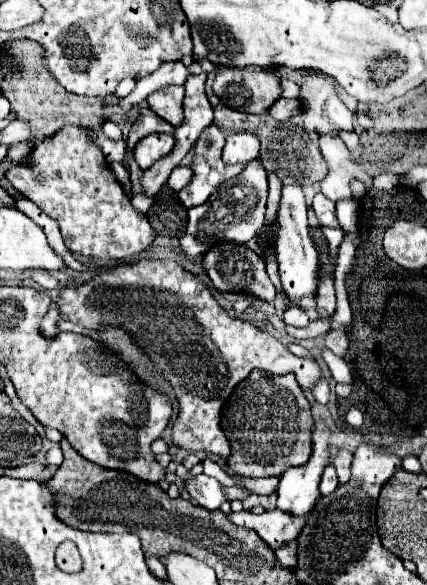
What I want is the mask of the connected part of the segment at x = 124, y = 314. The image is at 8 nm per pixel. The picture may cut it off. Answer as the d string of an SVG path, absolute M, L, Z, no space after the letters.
M143 258L133 264L119 264L111 270L103 270L93 280L63 288L57 296L57 310L65 320L79 324L87 330L99 330L101 326L125 328L139 342L139 348L147 354L157 374L165 378L177 392L175 396L179 402L179 414L177 420L173 422L173 434L171 434L173 444L177 448L185 448L193 452L197 450L211 452L223 460L231 456L231 446L221 428L221 410L229 400L233 388L241 380L245 380L245 376L249 376L251 370L261 368L271 374L293 372L303 390L311 390L323 376L313 358L297 358L289 350L285 352L281 340L271 336L267 330L255 326L253 322L229 316L229 312L225 312L219 306L219 302L213 298L207 284L203 284L195 274L185 270L175 260Z

